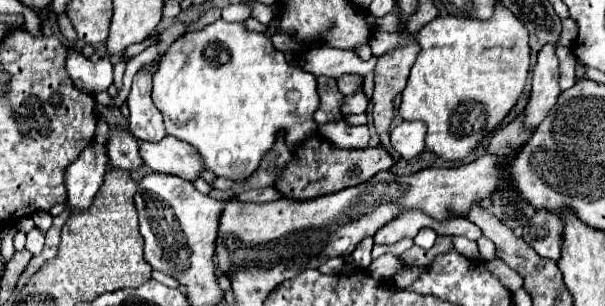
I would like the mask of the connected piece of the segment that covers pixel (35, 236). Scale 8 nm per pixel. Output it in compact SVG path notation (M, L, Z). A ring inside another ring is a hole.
M34 228L28 232L28 240L26 240L26 250L32 254L32 256L38 256L42 252L42 246L44 246L44 234Z

